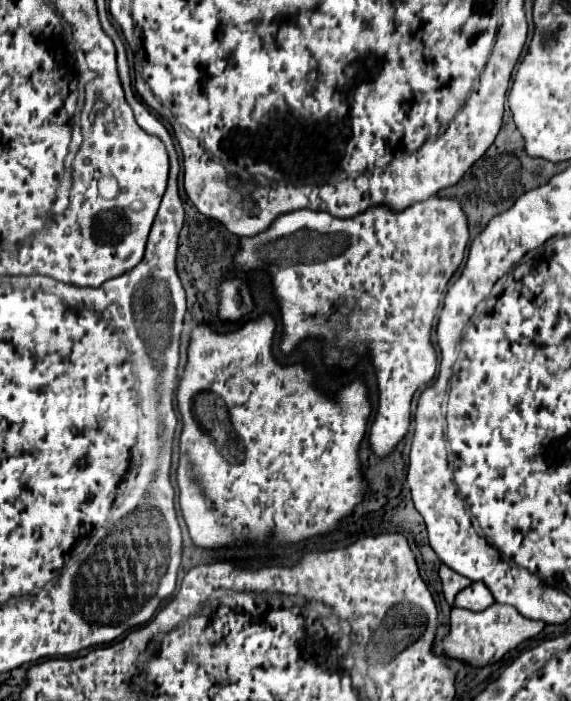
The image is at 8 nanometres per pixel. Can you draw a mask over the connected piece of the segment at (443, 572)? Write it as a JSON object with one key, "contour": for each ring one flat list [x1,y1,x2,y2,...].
{"contour":[[441,564,439,578,441,578,441,582,443,582,443,594,445,594,445,598,447,598,447,602,449,602,451,606,453,606,455,594,461,592,463,588,467,588,467,586,471,584,469,578,465,578,465,576,461,576,461,574,457,574,457,572,453,572,453,570,451,570,449,566,445,566,445,564]]}

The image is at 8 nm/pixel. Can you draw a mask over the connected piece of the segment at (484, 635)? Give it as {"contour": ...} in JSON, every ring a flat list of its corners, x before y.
{"contour":[[497,602,481,612,453,608,449,632,441,640,441,648,447,658,455,658,473,668,485,668,487,664,499,662,509,650,517,648,521,642,535,638,545,626,547,624,541,620,525,620,525,616,521,616,513,606,501,606]]}

